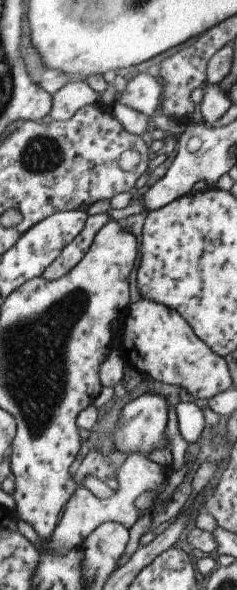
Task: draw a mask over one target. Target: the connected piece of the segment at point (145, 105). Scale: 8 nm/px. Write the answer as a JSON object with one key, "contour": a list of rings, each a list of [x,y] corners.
{"contour":[[[144,72],[130,79],[123,91],[114,92],[114,100],[111,103],[114,105],[114,102],[117,101],[129,109],[135,109],[143,115],[152,117],[158,109],[160,89],[159,79]]]}

